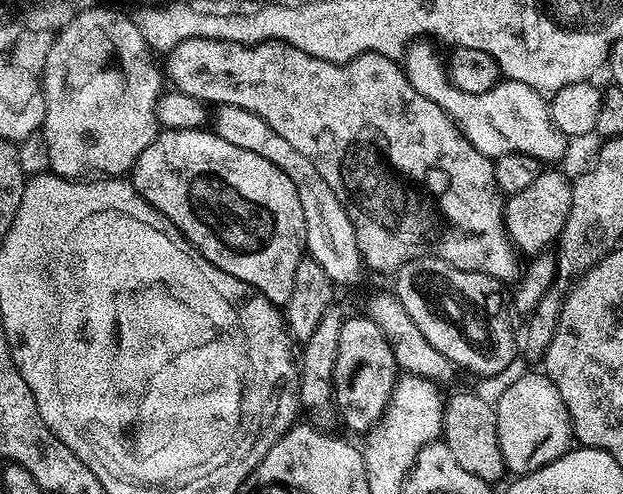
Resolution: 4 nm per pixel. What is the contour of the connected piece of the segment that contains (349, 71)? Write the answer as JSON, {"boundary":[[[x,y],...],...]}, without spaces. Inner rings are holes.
{"boundary":[[[193,38],[179,44],[177,49],[170,51],[170,78],[173,89],[180,92],[188,92],[188,96],[196,96],[196,100],[207,104],[236,104],[236,108],[248,108],[248,112],[256,112],[296,152],[304,152],[320,168],[320,176],[328,180],[332,192],[336,192],[336,200],[344,204],[344,212],[348,212],[348,220],[352,220],[352,228],[356,228],[356,244],[362,253],[362,259],[367,267],[374,270],[390,270],[396,272],[408,260],[413,258],[439,258],[448,264],[452,264],[461,270],[479,270],[481,274],[487,274],[497,278],[503,284],[510,284],[519,277],[519,255],[512,249],[510,240],[506,237],[504,227],[504,195],[498,189],[494,176],[494,163],[487,154],[481,154],[475,146],[463,136],[458,125],[450,119],[443,110],[432,100],[420,96],[416,88],[406,78],[406,71],[395,59],[383,54],[361,54],[351,62],[336,63],[328,60],[320,60],[316,56],[304,52],[295,46],[289,46],[286,42],[263,42],[257,46],[244,46],[239,42],[210,41],[207,38]]]}

